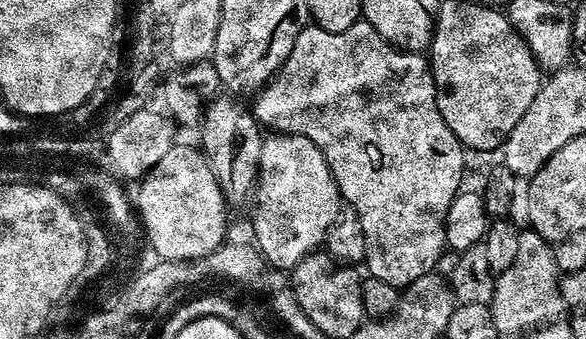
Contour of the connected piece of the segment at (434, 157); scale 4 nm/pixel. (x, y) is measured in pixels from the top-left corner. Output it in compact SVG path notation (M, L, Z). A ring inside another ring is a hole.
M360 21L349 25L345 33L329 33L325 29L314 25L304 27L301 33L297 33L297 41L293 41L293 49L282 67L276 71L275 76L268 83L263 84L261 90L254 96L253 112L256 121L264 128L284 135L304 135L321 149L329 169L333 173L335 183L339 186L339 194L346 206L352 207L361 221L361 229L365 229L365 245L367 246L367 258L365 260L366 274L377 281L389 281L389 285L400 289L408 287L417 277L425 277L436 270L435 267L447 247L446 241L446 214L449 213L450 203L464 186L463 183L463 144L453 137L453 129L445 125L445 117L441 117L441 109L437 109L437 93L435 82L431 72L431 64L426 54L417 51L402 51L387 43L373 25L366 21Z

